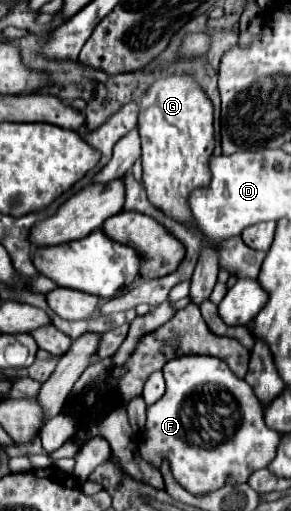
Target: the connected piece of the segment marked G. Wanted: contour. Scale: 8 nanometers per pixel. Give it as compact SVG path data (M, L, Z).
M171 74L163 80L153 82L139 100L139 136L141 136L141 160L143 160L143 186L147 190L149 200L159 206L167 216L193 224L193 216L187 204L187 196L191 190L207 186L211 180L211 172L207 168L207 160L213 154L213 104L197 84L191 74Z

